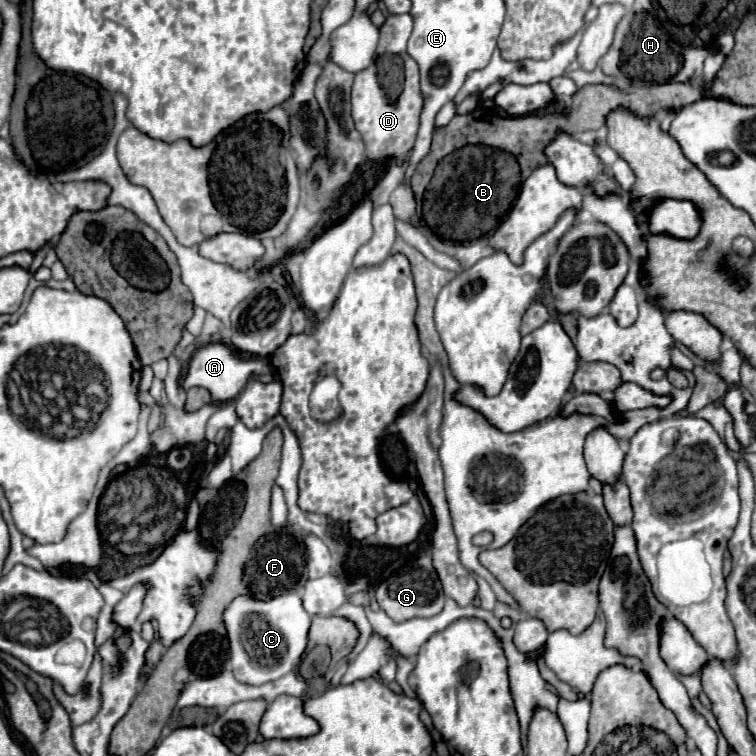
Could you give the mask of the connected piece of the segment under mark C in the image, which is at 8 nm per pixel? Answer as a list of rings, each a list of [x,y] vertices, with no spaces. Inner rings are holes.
[[[286,592],[268,600],[252,594],[236,596],[222,614],[228,642],[232,672],[242,684],[266,684],[294,670],[308,644],[312,616],[304,610],[298,592]]]

